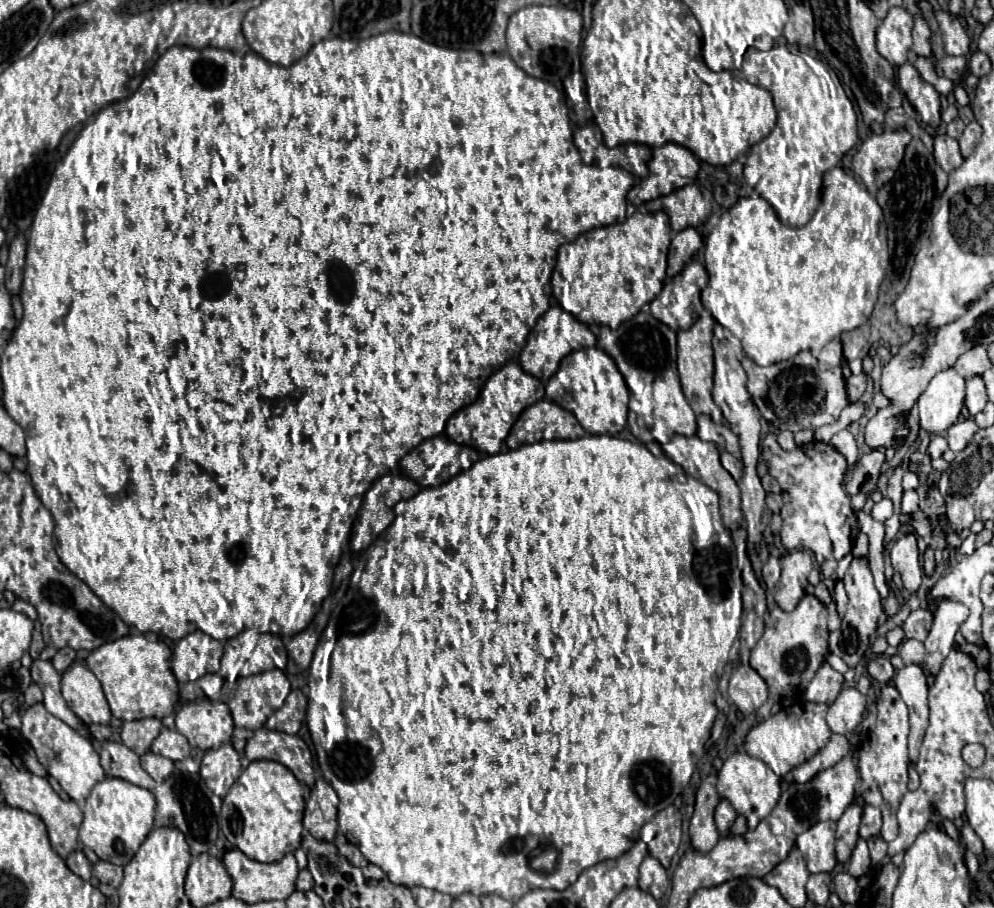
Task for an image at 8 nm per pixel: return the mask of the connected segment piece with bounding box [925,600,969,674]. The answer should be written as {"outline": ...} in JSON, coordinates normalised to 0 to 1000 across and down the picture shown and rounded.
{"outline":[[[947,661],[945,667],[941,670],[941,685],[931,705],[931,716],[933,716],[931,731],[937,742],[945,740],[949,727],[953,725],[953,720],[961,709],[961,698],[965,696],[973,678],[975,670],[959,661]]]}

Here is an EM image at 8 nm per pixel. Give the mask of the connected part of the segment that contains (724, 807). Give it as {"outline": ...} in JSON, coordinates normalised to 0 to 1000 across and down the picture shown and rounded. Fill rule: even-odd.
{"outline":[[[725,881],[723,888],[719,890],[719,907],[721,907],[721,914],[725,919],[731,919],[733,912],[735,912],[735,907],[739,905],[739,901],[741,901],[741,894],[735,890],[733,881]]]}

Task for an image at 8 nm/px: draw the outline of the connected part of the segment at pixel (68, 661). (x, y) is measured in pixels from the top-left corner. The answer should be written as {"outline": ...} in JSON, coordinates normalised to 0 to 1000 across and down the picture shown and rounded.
{"outline":[[[61,714],[51,729],[53,729],[53,733],[55,733],[59,740],[65,740],[65,738],[75,729],[75,716],[73,716],[73,714]]]}

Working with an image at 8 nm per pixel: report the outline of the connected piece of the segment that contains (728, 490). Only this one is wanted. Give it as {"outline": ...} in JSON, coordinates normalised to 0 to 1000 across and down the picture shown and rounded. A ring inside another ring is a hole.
{"outline":[[[677,480],[671,489],[665,491],[667,498],[671,500],[671,504],[675,504],[679,511],[683,511],[693,524],[701,524],[707,533],[711,533],[713,537],[717,537],[723,544],[725,551],[725,568],[727,568],[727,577],[733,584],[741,584],[747,577],[747,564],[745,564],[745,542],[739,533],[739,529],[735,526],[735,522],[725,513],[723,507],[723,496],[717,487],[709,487],[703,485],[703,480]]]}

